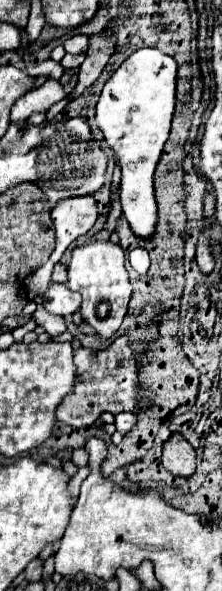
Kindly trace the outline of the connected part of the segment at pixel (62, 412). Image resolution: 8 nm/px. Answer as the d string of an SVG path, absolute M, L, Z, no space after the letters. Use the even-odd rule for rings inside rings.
M128 337L116 339L104 351L90 351L90 349L76 349L74 351L74 365L76 365L76 389L64 397L64 401L56 409L56 419L70 425L70 427L90 427L100 413L122 413L122 411L136 411L136 361L128 347Z

